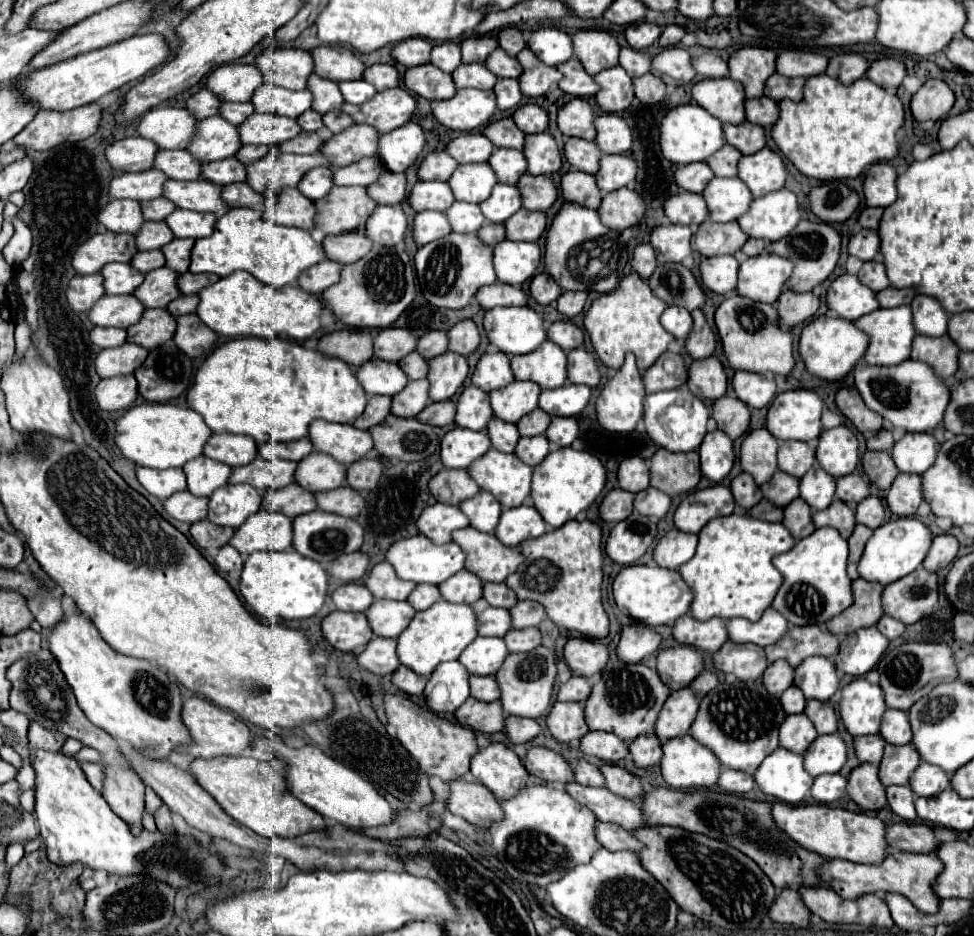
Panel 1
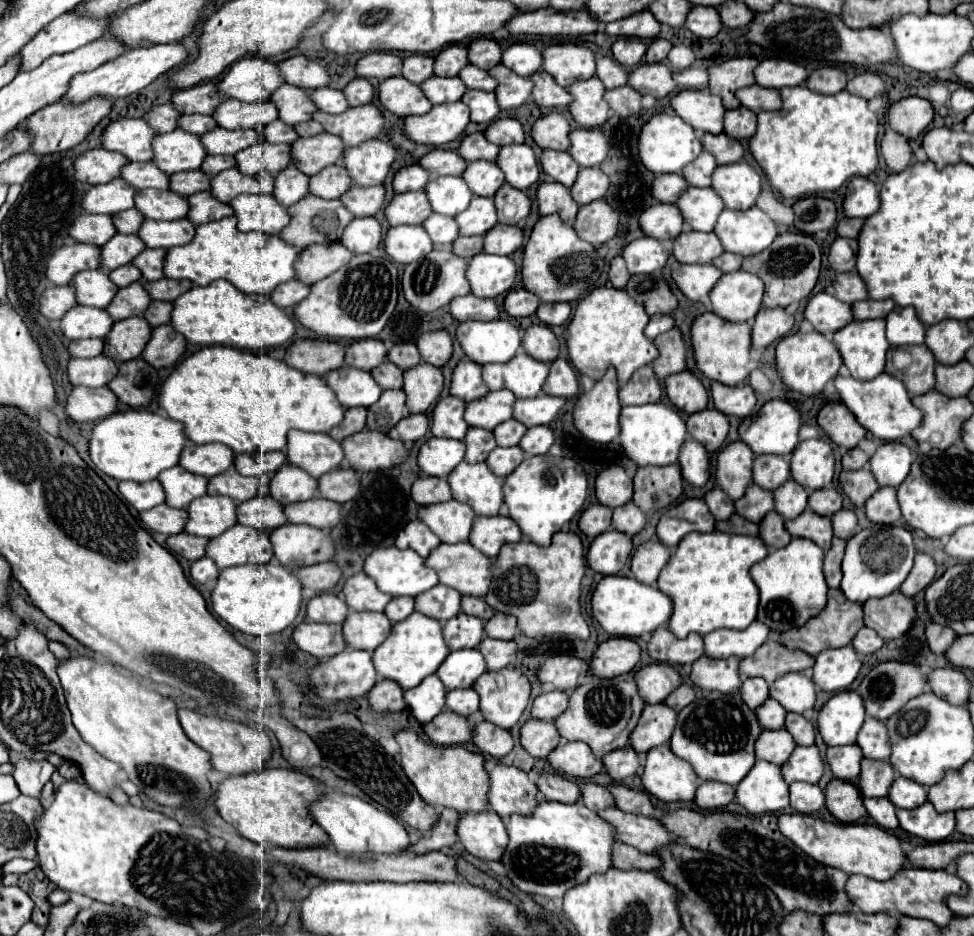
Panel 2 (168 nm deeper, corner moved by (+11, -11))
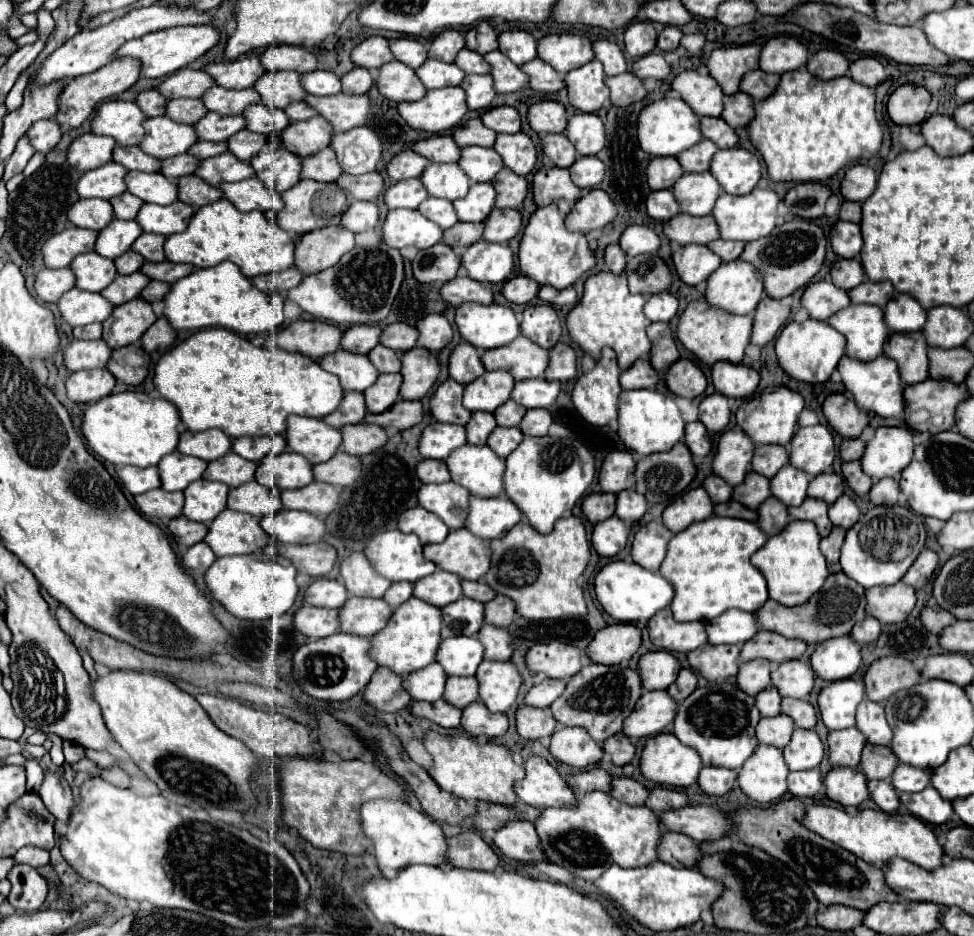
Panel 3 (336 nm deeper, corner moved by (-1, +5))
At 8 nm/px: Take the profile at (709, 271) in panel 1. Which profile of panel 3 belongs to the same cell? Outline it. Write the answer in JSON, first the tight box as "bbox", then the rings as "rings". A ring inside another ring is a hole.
{"bbox":[672,244,722,286],"rings":[[[700,244],[680,246],[678,250],[674,250],[672,260],[674,260],[680,280],[690,286],[696,286],[708,280],[708,276],[714,270],[718,270],[718,266],[722,264],[720,256],[710,252],[708,246],[700,246]]]}

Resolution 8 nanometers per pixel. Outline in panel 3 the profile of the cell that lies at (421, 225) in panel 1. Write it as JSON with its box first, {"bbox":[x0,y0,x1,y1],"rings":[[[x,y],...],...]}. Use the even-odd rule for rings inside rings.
{"bbox":[382,210,442,250],"rings":[[[390,210],[382,226],[384,242],[392,248],[416,246],[424,250],[440,242],[442,234],[442,228],[418,210]]]}

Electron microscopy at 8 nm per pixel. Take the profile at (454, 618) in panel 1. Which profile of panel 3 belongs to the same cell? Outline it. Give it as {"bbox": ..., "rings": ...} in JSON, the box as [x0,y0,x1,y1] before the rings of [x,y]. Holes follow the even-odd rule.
{"bbox":[370,596,442,676],"rings":[[[412,596],[402,606],[396,608],[396,612],[392,614],[392,620],[386,624],[386,628],[380,630],[376,636],[372,636],[372,654],[370,656],[380,666],[386,666],[400,676],[408,676],[408,674],[436,662],[436,652],[442,642],[440,630],[442,630],[442,610]]]}

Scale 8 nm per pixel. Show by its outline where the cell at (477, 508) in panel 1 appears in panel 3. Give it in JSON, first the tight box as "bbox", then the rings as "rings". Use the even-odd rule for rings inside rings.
{"bbox":[418,482,470,530],"rings":[[[456,482],[424,484],[418,492],[418,502],[422,508],[440,516],[450,530],[456,530],[462,528],[468,518],[470,492]]]}

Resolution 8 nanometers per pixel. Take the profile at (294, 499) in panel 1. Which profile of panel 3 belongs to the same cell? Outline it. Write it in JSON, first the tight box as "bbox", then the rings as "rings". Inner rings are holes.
{"bbox":[228,480,282,518],"rings":[[[256,480],[242,484],[238,488],[232,488],[228,494],[228,508],[252,514],[256,518],[264,518],[268,514],[282,510],[280,490],[264,488]]]}

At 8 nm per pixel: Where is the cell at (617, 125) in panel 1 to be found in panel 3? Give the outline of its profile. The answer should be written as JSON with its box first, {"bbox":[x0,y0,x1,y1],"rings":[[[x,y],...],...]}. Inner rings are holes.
{"bbox":[568,114,604,156],"rings":[[[574,114],[568,120],[568,138],[580,156],[598,154],[604,148],[604,124],[596,114]]]}

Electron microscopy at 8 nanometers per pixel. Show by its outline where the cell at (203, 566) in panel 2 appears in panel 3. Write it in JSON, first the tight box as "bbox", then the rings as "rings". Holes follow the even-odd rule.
{"bbox":[182,542,216,574],"rings":[[[198,542],[188,548],[188,552],[182,558],[182,564],[188,570],[204,574],[212,566],[212,560],[216,560],[216,554],[212,552],[212,548],[208,548],[208,544],[204,542]]]}

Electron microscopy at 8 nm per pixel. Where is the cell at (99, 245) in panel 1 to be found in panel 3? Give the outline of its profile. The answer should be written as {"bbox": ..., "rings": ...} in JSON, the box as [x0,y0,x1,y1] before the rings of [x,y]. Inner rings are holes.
{"bbox":[42,228,96,268],"rings":[[[66,228],[64,232],[54,234],[46,240],[42,254],[44,264],[48,268],[66,268],[74,260],[74,256],[84,252],[94,252],[96,244],[96,230],[84,230],[84,228]]]}

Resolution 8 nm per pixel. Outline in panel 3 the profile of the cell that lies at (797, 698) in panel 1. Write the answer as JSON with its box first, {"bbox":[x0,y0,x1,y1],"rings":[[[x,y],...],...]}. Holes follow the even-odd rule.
{"bbox":[756,686,782,716],"rings":[[[768,686],[766,690],[762,690],[756,696],[756,706],[760,708],[762,716],[780,714],[780,704],[782,704],[782,696],[780,696],[780,692],[776,692],[776,686]]]}

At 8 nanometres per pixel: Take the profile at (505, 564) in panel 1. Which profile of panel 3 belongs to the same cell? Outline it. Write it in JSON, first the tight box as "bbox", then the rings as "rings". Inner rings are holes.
{"bbox":[424,528,492,580],"rings":[[[460,528],[460,530],[452,530],[442,544],[424,546],[424,556],[428,560],[432,560],[440,570],[458,574],[464,580],[482,580],[490,568],[492,550],[490,550],[490,544],[486,540],[480,540],[478,536],[474,536],[466,528]]]}

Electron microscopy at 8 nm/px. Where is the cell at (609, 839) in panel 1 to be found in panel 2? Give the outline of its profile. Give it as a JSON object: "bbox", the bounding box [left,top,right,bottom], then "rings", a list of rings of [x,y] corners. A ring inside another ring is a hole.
{"bbox":[612,842,662,872],"rings":[[[618,842],[612,852],[614,868],[620,870],[642,870],[642,872],[656,872],[662,866],[662,860],[658,854],[646,854],[636,850],[634,846],[628,846],[624,842]]]}

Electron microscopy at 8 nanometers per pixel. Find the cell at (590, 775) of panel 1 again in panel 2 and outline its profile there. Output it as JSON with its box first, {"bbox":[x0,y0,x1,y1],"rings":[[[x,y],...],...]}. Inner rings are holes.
{"bbox":[582,782,614,812],"rings":[[[588,782],[588,784],[582,784],[582,802],[594,812],[602,812],[614,806],[614,796],[610,794],[608,788]]]}

